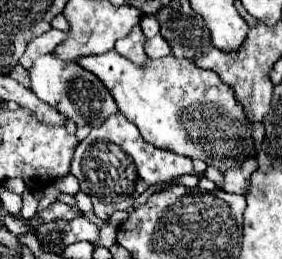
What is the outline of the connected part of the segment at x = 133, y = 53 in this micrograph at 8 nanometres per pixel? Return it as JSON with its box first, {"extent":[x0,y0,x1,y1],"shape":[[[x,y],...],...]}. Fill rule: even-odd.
{"extent":[115,25,147,65],"shape":[[[135,25],[127,37],[123,37],[115,43],[115,51],[119,55],[123,55],[123,57],[127,57],[127,59],[141,65],[141,63],[147,61],[147,55],[143,51],[143,43],[145,43],[145,35],[143,35],[141,27]]]}

